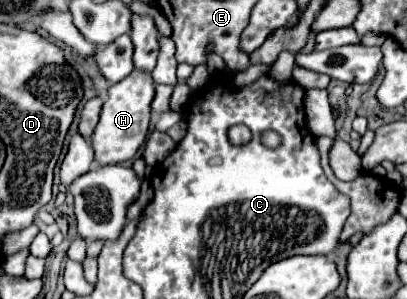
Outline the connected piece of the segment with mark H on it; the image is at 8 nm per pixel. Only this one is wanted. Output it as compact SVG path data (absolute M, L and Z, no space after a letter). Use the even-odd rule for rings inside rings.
M133 70L119 84L109 86L107 100L103 102L103 108L101 108L101 118L91 134L95 162L99 166L121 164L135 156L135 152L141 148L141 144L147 138L153 96L155 96L155 84L151 82L151 74L139 74L139 70Z

